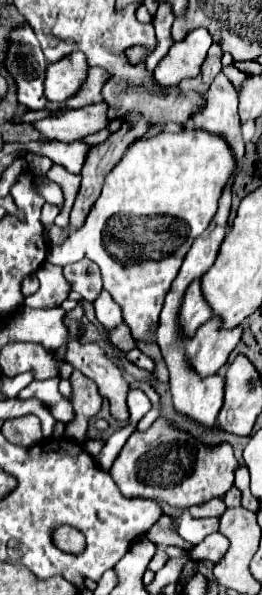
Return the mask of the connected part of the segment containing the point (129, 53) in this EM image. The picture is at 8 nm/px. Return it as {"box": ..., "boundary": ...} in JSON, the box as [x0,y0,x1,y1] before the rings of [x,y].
{"box":[126,45,148,65],"boundary":[[[136,45],[136,47],[128,47],[126,49],[126,57],[128,57],[130,65],[136,65],[142,59],[146,59],[146,53],[148,53],[148,49],[144,45]]]}

